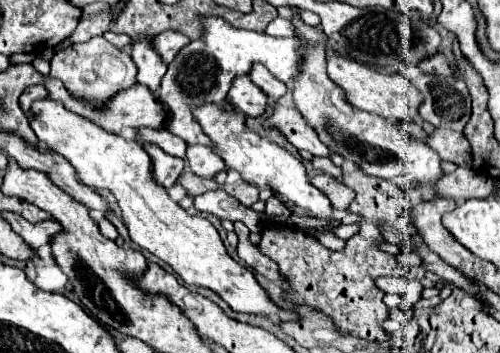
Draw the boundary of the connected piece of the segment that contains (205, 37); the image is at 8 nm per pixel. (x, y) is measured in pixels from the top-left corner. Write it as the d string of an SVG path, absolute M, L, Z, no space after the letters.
M202 17L202 37L190 41L186 47L178 51L174 61L170 63L162 87L160 87L160 103L170 113L166 129L180 137L186 145L214 145L206 133L202 133L200 123L194 119L192 109L198 105L214 103L220 109L232 111L226 103L226 93L236 75L244 75L250 71L252 63L262 63L276 79L288 83L296 75L298 55L296 49L302 43L298 39L278 39L266 33L256 33L248 29L238 29L224 21L222 17Z

